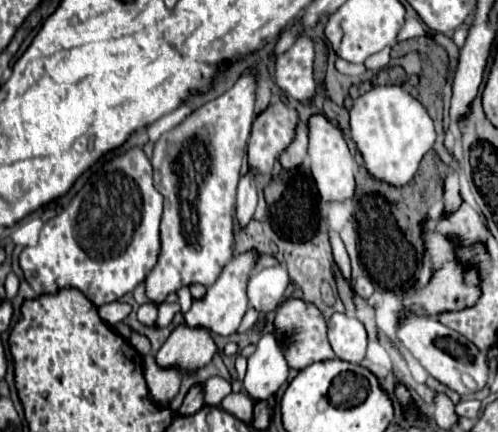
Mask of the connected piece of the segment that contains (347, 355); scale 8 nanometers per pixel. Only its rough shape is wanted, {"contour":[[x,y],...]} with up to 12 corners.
{"contour":[[333,313],[327,321],[335,355],[361,363],[367,333],[359,319]]}

